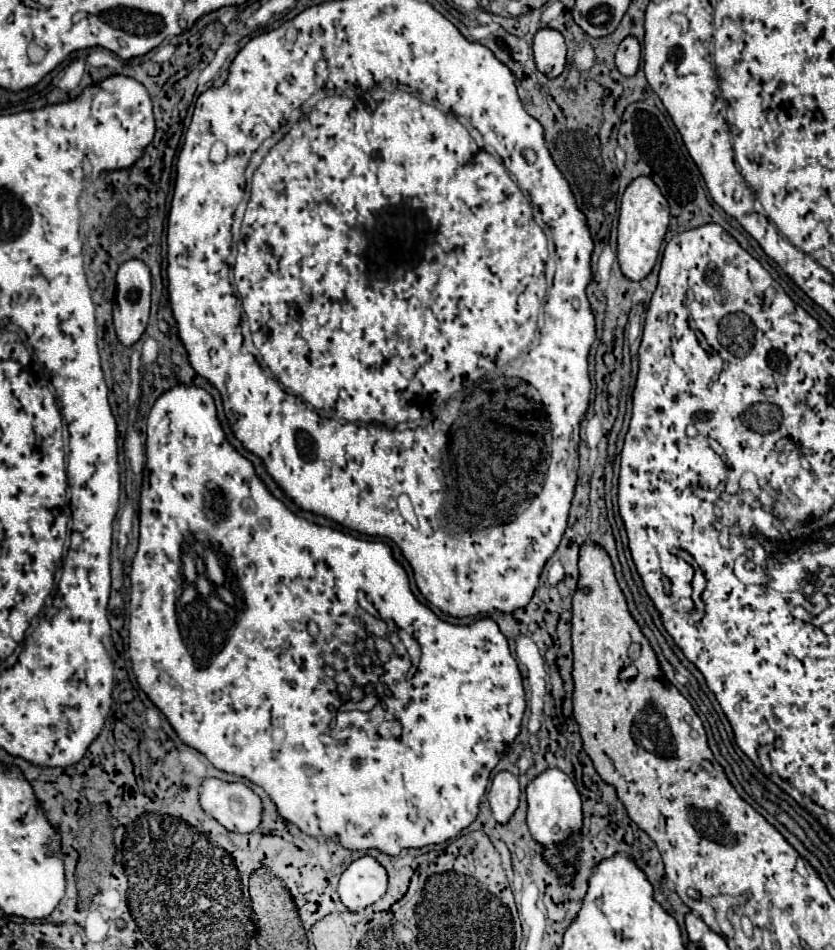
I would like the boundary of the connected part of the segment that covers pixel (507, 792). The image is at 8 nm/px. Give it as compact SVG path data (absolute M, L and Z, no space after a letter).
M501 771L495 775L491 791L487 793L487 799L491 803L491 811L497 823L501 825L509 823L509 819L519 807L519 795L521 795L519 781L513 773Z

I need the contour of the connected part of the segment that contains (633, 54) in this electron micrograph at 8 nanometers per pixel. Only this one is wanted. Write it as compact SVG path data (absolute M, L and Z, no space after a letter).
M625 37L617 49L617 55L615 55L615 63L617 63L617 69L621 75L625 77L631 77L637 73L637 67L639 67L639 61L641 61L641 45L635 37Z

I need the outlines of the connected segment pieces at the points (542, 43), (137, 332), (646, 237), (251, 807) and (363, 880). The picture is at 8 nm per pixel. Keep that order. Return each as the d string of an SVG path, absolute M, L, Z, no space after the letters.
M539 29L533 39L533 57L537 63L537 69L547 75L549 79L555 79L565 69L565 41L563 35L555 29Z
M139 259L125 261L117 271L117 295L115 295L115 307L113 307L113 321L119 341L125 347L135 345L141 335L145 333L147 319L149 319L149 307L151 307L151 273L149 267Z
M637 177L621 197L621 215L619 215L619 249L617 259L621 265L621 273L631 281L645 279L659 255L661 241L667 233L669 225L669 205L661 195L659 187L649 177Z
M205 779L203 791L199 795L201 809L219 821L225 829L233 833L251 833L259 827L261 821L261 799L243 783L227 783L221 779Z
M369 855L353 861L341 875L339 899L351 911L359 913L379 901L387 891L385 869Z

